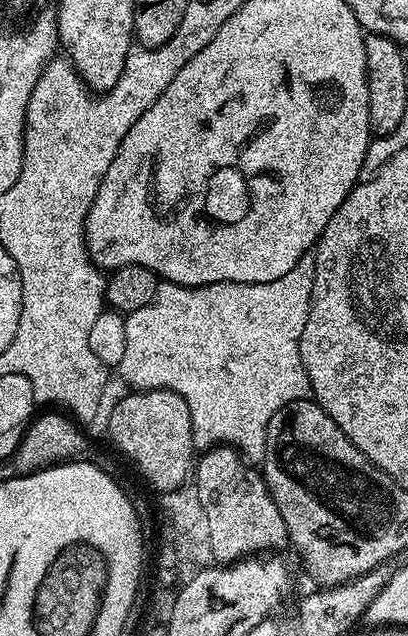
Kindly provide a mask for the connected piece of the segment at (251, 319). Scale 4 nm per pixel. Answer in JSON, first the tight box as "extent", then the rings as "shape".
{"extent":[117,253,315,464],"shape":[[[309,253],[301,256],[301,260],[297,260],[297,264],[293,264],[293,269],[290,272],[285,272],[285,276],[265,284],[218,282],[208,286],[177,286],[173,282],[164,281],[157,288],[155,299],[151,303],[137,312],[126,315],[126,318],[131,321],[131,338],[125,336],[125,342],[131,342],[131,350],[125,350],[125,356],[120,360],[117,367],[117,373],[131,385],[128,387],[132,391],[172,390],[177,392],[177,396],[181,396],[181,400],[185,400],[185,404],[189,404],[191,435],[193,436],[193,444],[196,451],[202,452],[211,449],[213,446],[226,444],[235,447],[248,462],[252,464],[262,463],[269,420],[273,420],[273,416],[278,410],[285,408],[285,404],[312,397],[311,381],[303,367],[299,341],[301,340],[301,332],[305,332],[305,320],[309,320],[314,279],[315,255],[314,253]]]}

